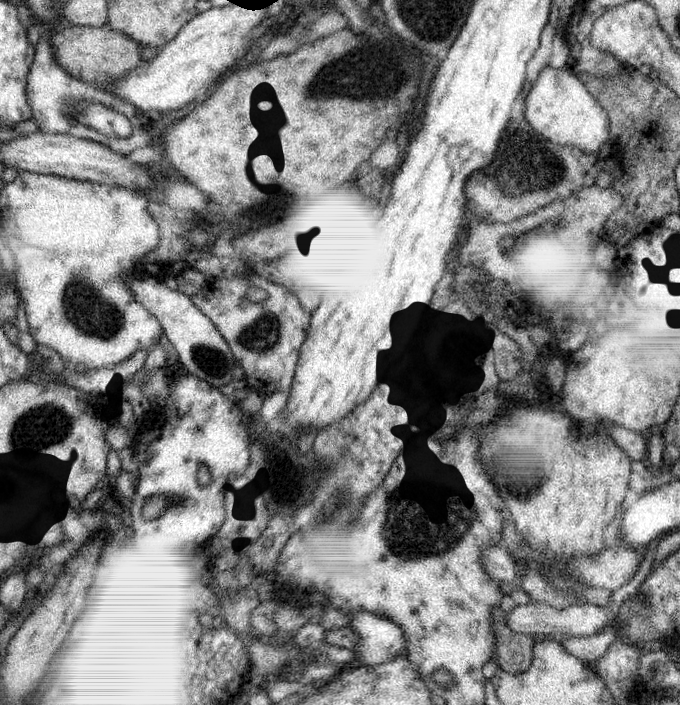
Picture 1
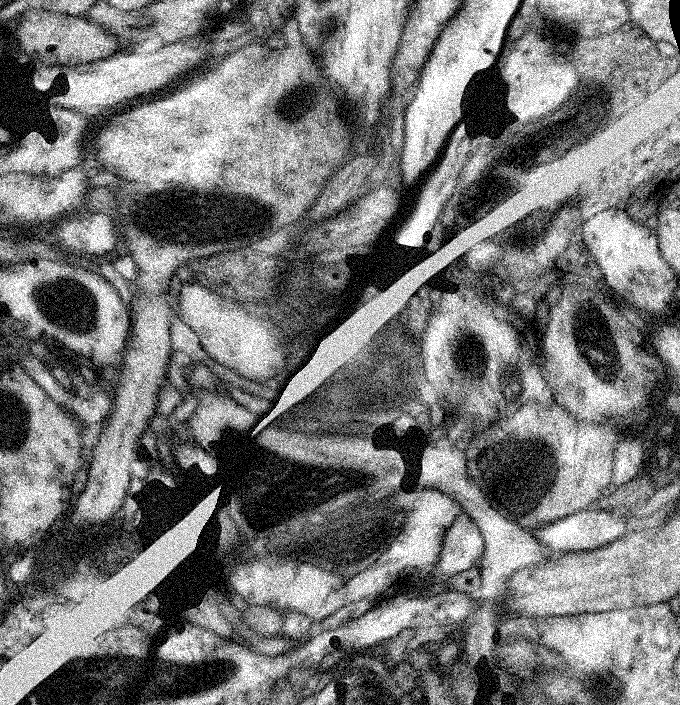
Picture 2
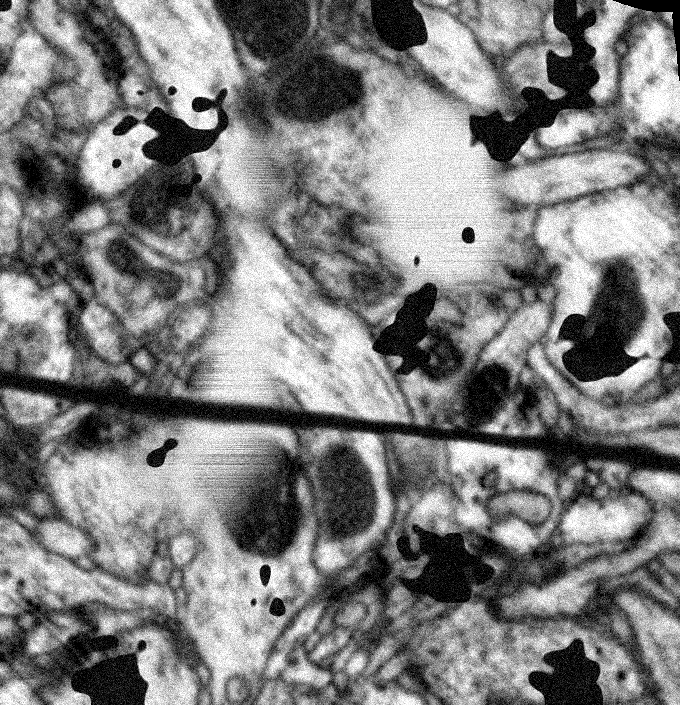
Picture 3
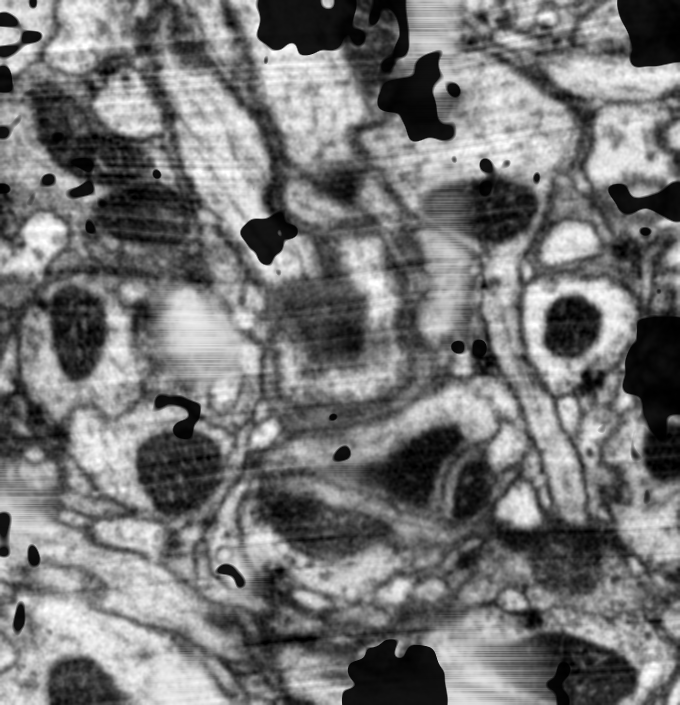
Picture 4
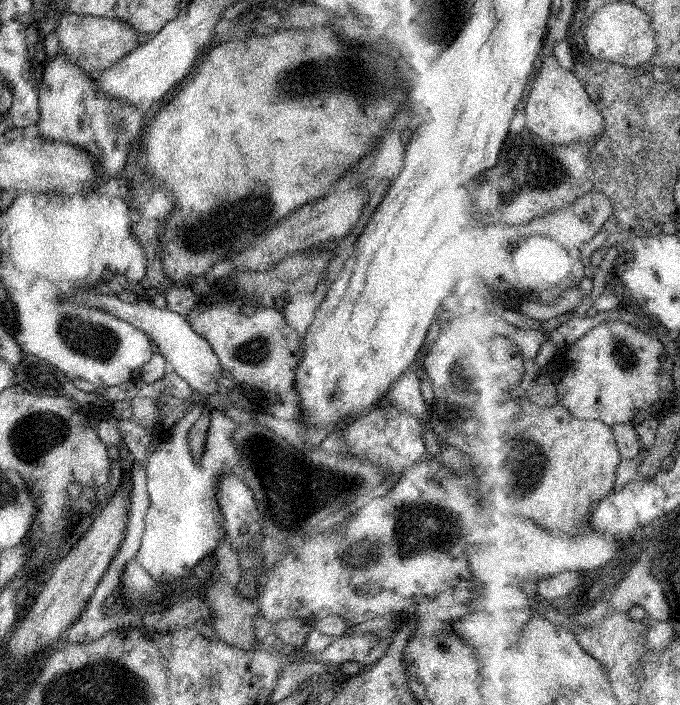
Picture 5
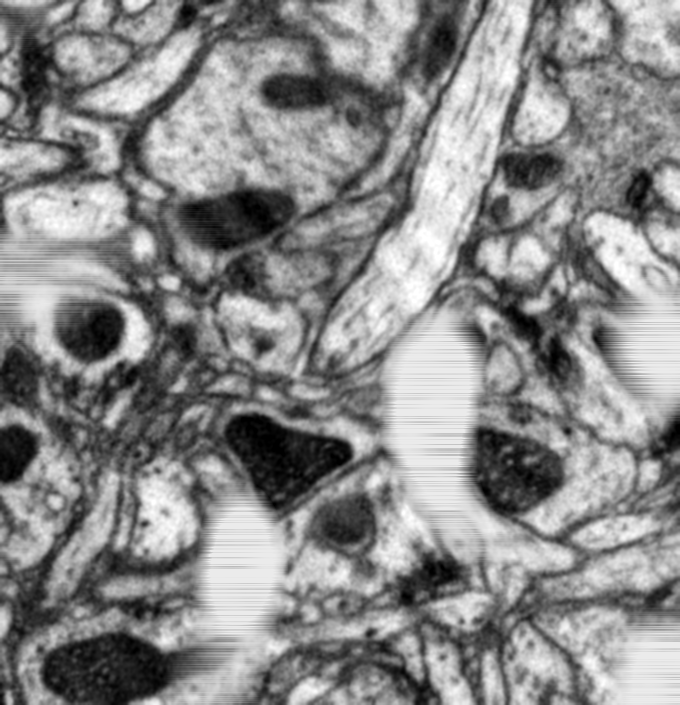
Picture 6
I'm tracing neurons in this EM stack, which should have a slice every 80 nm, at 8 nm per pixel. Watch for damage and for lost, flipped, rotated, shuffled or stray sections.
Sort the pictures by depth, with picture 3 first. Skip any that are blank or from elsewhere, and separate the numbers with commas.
3, 1, 5, 6, 2, 4

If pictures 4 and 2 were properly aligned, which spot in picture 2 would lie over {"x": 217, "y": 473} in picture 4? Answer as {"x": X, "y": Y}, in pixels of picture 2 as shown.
{"x": 478, "y": 478}

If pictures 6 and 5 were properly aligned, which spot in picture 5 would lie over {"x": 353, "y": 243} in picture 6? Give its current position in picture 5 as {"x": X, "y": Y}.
{"x": 325, "y": 247}

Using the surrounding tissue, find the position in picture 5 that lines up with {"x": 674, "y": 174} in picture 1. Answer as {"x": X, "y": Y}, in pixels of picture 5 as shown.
{"x": 672, "y": 181}

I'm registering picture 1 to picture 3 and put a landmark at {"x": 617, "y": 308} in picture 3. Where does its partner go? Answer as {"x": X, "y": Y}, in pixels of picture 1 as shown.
{"x": 81, "y": 290}

